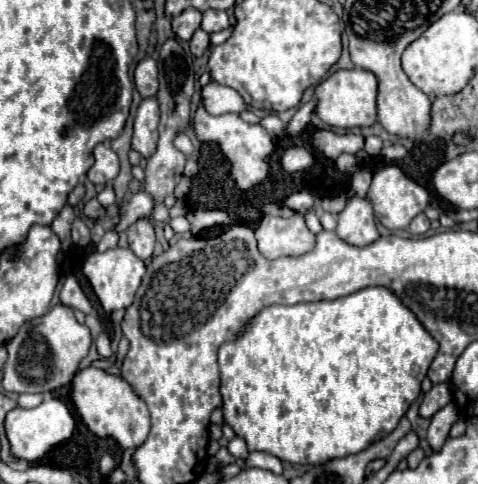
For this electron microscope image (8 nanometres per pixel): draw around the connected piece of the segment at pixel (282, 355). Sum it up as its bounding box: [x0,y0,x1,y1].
[218,286,438,464]

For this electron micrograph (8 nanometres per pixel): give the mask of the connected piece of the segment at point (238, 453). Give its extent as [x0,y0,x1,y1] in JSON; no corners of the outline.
[228,438,248,460]

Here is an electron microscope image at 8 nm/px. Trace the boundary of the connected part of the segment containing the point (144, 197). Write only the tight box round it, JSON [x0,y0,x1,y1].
[114,192,152,232]

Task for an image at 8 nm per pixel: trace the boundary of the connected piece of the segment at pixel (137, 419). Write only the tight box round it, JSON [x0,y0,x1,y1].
[72,366,150,448]

